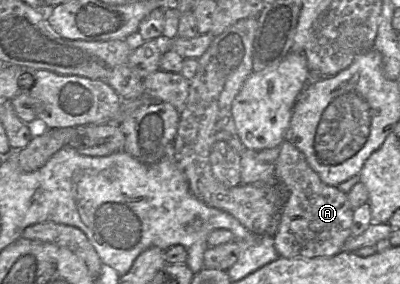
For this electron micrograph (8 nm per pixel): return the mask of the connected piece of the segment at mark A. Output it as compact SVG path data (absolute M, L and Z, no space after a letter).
M286 139L280 145L274 166L277 180L288 190L288 198L279 211L278 228L273 237L279 257L328 257L342 251L345 241L351 236L354 212L347 194L337 186L322 182L304 154L290 140Z

